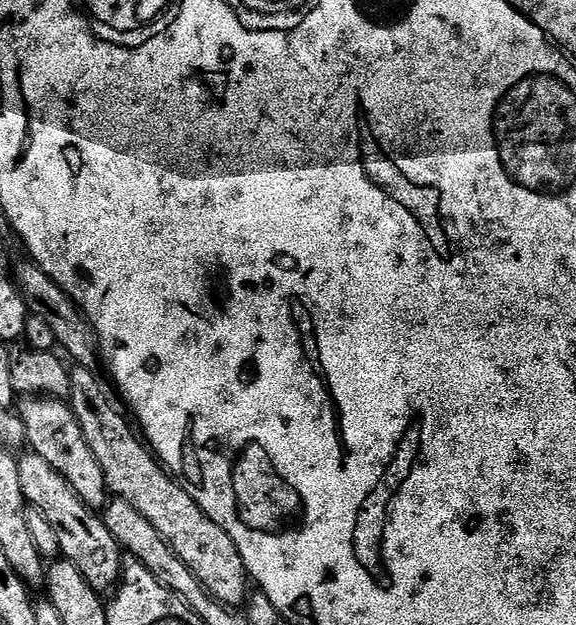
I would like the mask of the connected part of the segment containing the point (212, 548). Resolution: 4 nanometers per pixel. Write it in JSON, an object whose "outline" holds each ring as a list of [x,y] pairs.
{"outline":[[[74,366],[69,372],[71,389],[67,402],[79,421],[79,429],[83,429],[83,437],[87,437],[87,445],[91,445],[91,453],[95,453],[95,461],[99,461],[99,469],[103,469],[110,492],[135,505],[135,509],[155,525],[159,537],[163,537],[179,561],[195,573],[212,599],[218,599],[224,607],[240,608],[251,594],[251,580],[235,541],[231,541],[228,533],[199,509],[188,490],[165,470],[146,446],[134,424],[113,408],[97,373],[92,367]]]}

